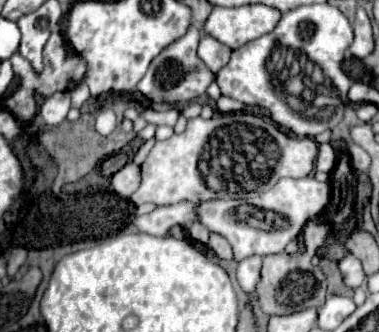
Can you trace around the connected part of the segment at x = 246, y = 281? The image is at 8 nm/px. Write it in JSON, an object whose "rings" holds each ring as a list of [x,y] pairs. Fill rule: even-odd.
{"rings":[[[248,257],[244,261],[238,263],[238,271],[236,271],[236,277],[238,277],[238,283],[242,285],[244,291],[252,293],[256,283],[258,283],[258,277],[260,277],[260,263],[262,263],[262,257]]]}

